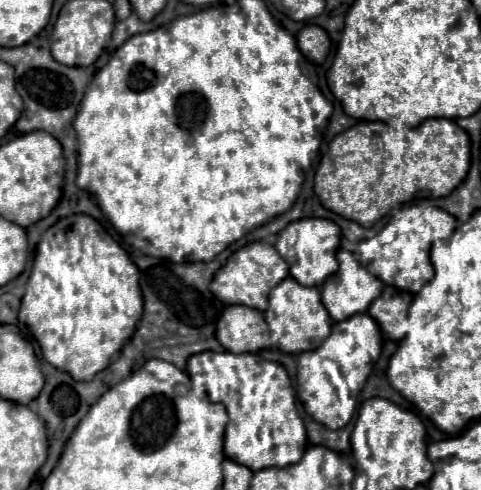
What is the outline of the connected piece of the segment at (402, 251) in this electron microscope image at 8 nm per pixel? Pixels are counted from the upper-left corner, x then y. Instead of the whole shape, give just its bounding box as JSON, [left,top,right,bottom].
[354,205,456,293]

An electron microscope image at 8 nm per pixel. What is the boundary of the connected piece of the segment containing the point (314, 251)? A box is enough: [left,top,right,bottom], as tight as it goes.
[276,219,340,287]

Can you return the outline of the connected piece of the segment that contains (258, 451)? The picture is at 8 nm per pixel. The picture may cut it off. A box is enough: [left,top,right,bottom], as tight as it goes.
[180,351,306,471]

